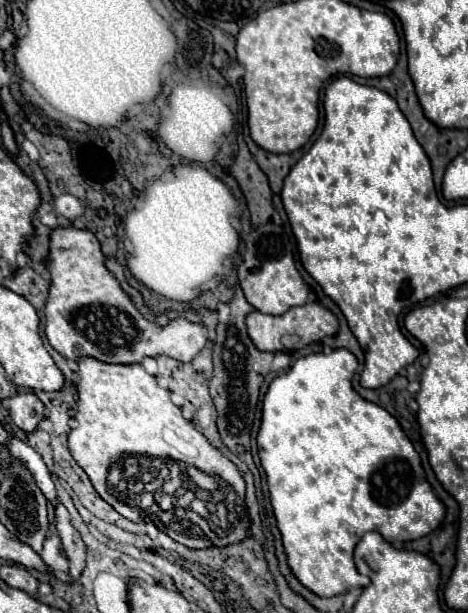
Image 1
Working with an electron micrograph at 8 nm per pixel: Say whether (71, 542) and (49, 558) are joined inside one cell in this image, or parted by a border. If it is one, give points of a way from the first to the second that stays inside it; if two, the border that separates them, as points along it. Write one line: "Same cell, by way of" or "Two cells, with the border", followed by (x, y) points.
Two cells, with the border (56, 533), (60, 537), (63, 551), (66, 553), (66, 556), (69, 558), (70, 561), (69, 573), (67, 575)

